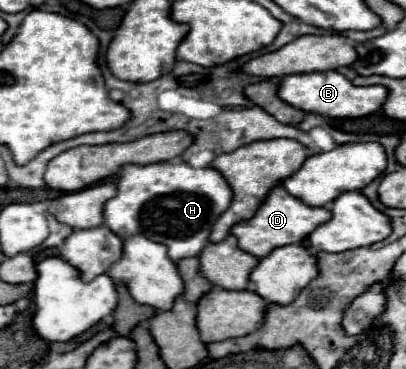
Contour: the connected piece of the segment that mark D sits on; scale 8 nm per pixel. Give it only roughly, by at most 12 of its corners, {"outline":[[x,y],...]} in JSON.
{"outline":[[283,185],[251,219],[233,225],[239,249],[261,259],[301,243],[329,209],[309,207]]}

